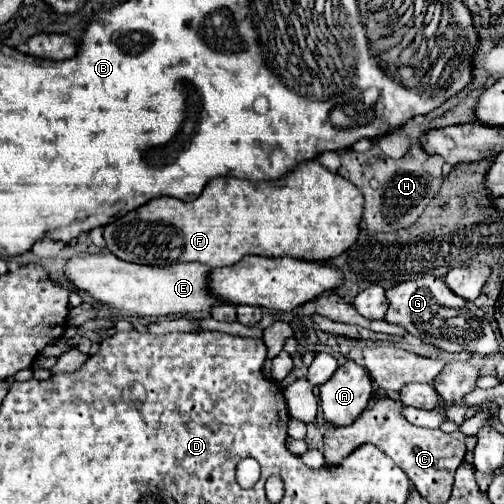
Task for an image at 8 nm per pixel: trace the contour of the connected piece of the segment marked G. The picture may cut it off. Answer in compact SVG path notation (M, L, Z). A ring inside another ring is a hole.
M433 274L421 276L417 280L401 282L385 292L389 308L385 314L385 322L403 326L409 334L417 336L419 340L433 344L445 352L471 352L471 354L495 354L499 352L499 344L495 338L495 332L491 330L489 322L485 320L485 314L481 308L477 308L473 302L459 298L457 294L449 292L443 278L437 278ZM445 308L455 308L455 314L441 314Z

